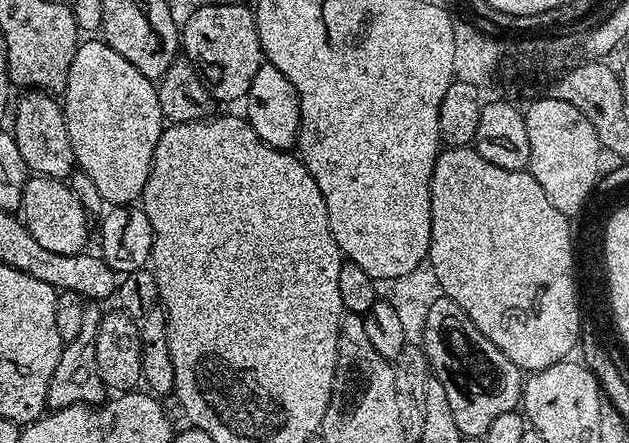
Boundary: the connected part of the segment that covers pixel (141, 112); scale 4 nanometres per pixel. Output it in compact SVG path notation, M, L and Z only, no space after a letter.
M83 40L72 59L64 90L64 136L72 139L77 168L83 169L92 178L92 183L96 183L96 191L100 191L103 202L111 206L128 205L141 198L154 162L154 148L163 128L164 118L155 82L140 75L128 59L116 55L105 41Z

